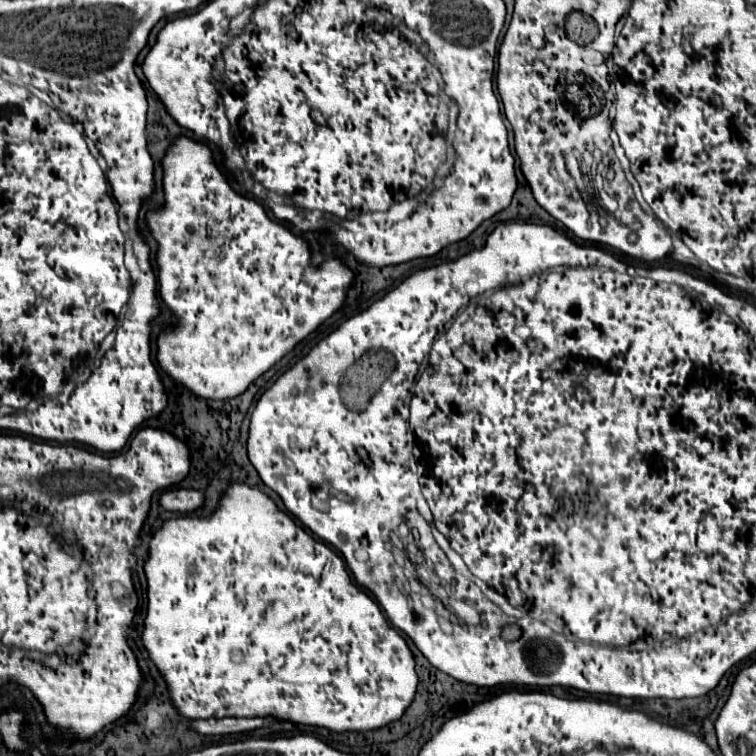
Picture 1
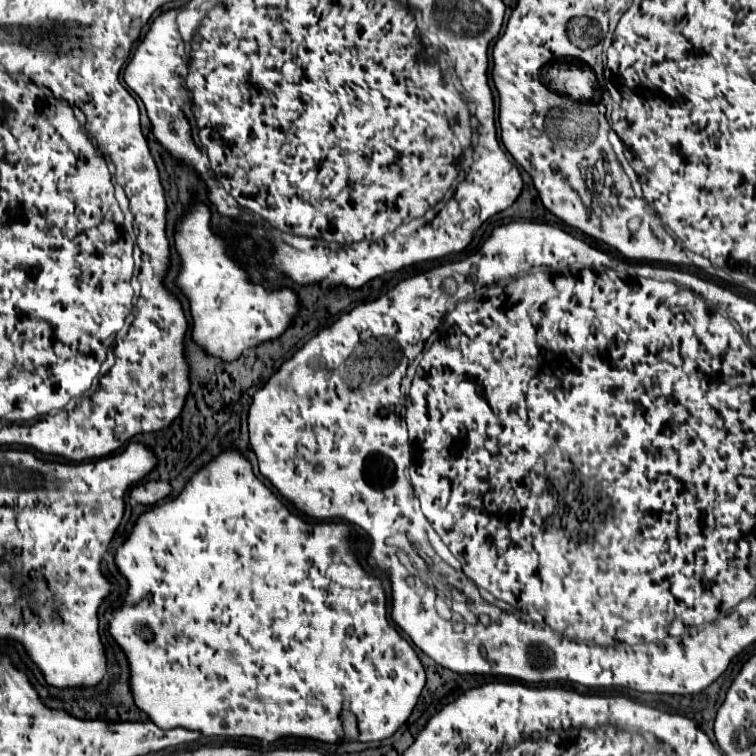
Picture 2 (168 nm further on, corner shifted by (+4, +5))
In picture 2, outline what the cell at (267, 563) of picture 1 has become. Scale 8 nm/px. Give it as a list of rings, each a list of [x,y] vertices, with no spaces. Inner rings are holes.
[[[225,448],[223,452],[213,456],[211,462],[201,466],[189,478],[177,498],[145,510],[115,554],[115,566],[129,586],[123,604],[111,612],[109,634],[129,662],[129,692],[135,706],[145,712],[161,730],[181,726],[187,730],[199,730],[203,736],[247,736],[265,742],[275,742],[279,738],[309,738],[327,744],[341,740],[343,728],[339,712],[347,708],[357,716],[361,732],[359,742],[379,742],[393,736],[407,722],[421,696],[421,690],[425,686],[425,670],[417,652],[387,620],[387,596],[383,582],[361,566],[353,538],[355,530],[349,524],[307,522],[303,516],[287,510],[279,496],[273,494],[253,474],[251,462],[243,456],[241,450]],[[143,626],[151,636],[149,640],[141,636]]]

